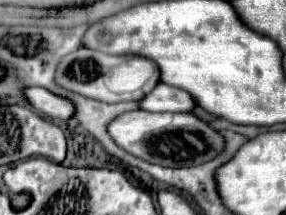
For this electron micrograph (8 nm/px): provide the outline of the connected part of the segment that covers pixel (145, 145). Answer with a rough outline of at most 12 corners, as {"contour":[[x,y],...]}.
{"contour":[[192,112],[122,114],[108,132],[170,168],[222,154],[224,136]]}

